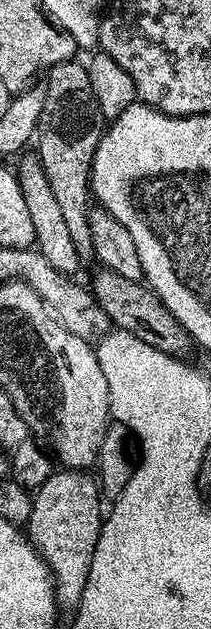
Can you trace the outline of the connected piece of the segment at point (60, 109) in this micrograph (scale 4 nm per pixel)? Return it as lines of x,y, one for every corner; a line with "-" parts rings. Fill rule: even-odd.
76,59
63,61
47,70
43,109
36,136
36,155
46,171
54,199
65,216
74,251
80,263
88,265
96,258
96,245
89,225
91,170
97,145
103,137
104,118
92,91
88,68
83,62
78,62

